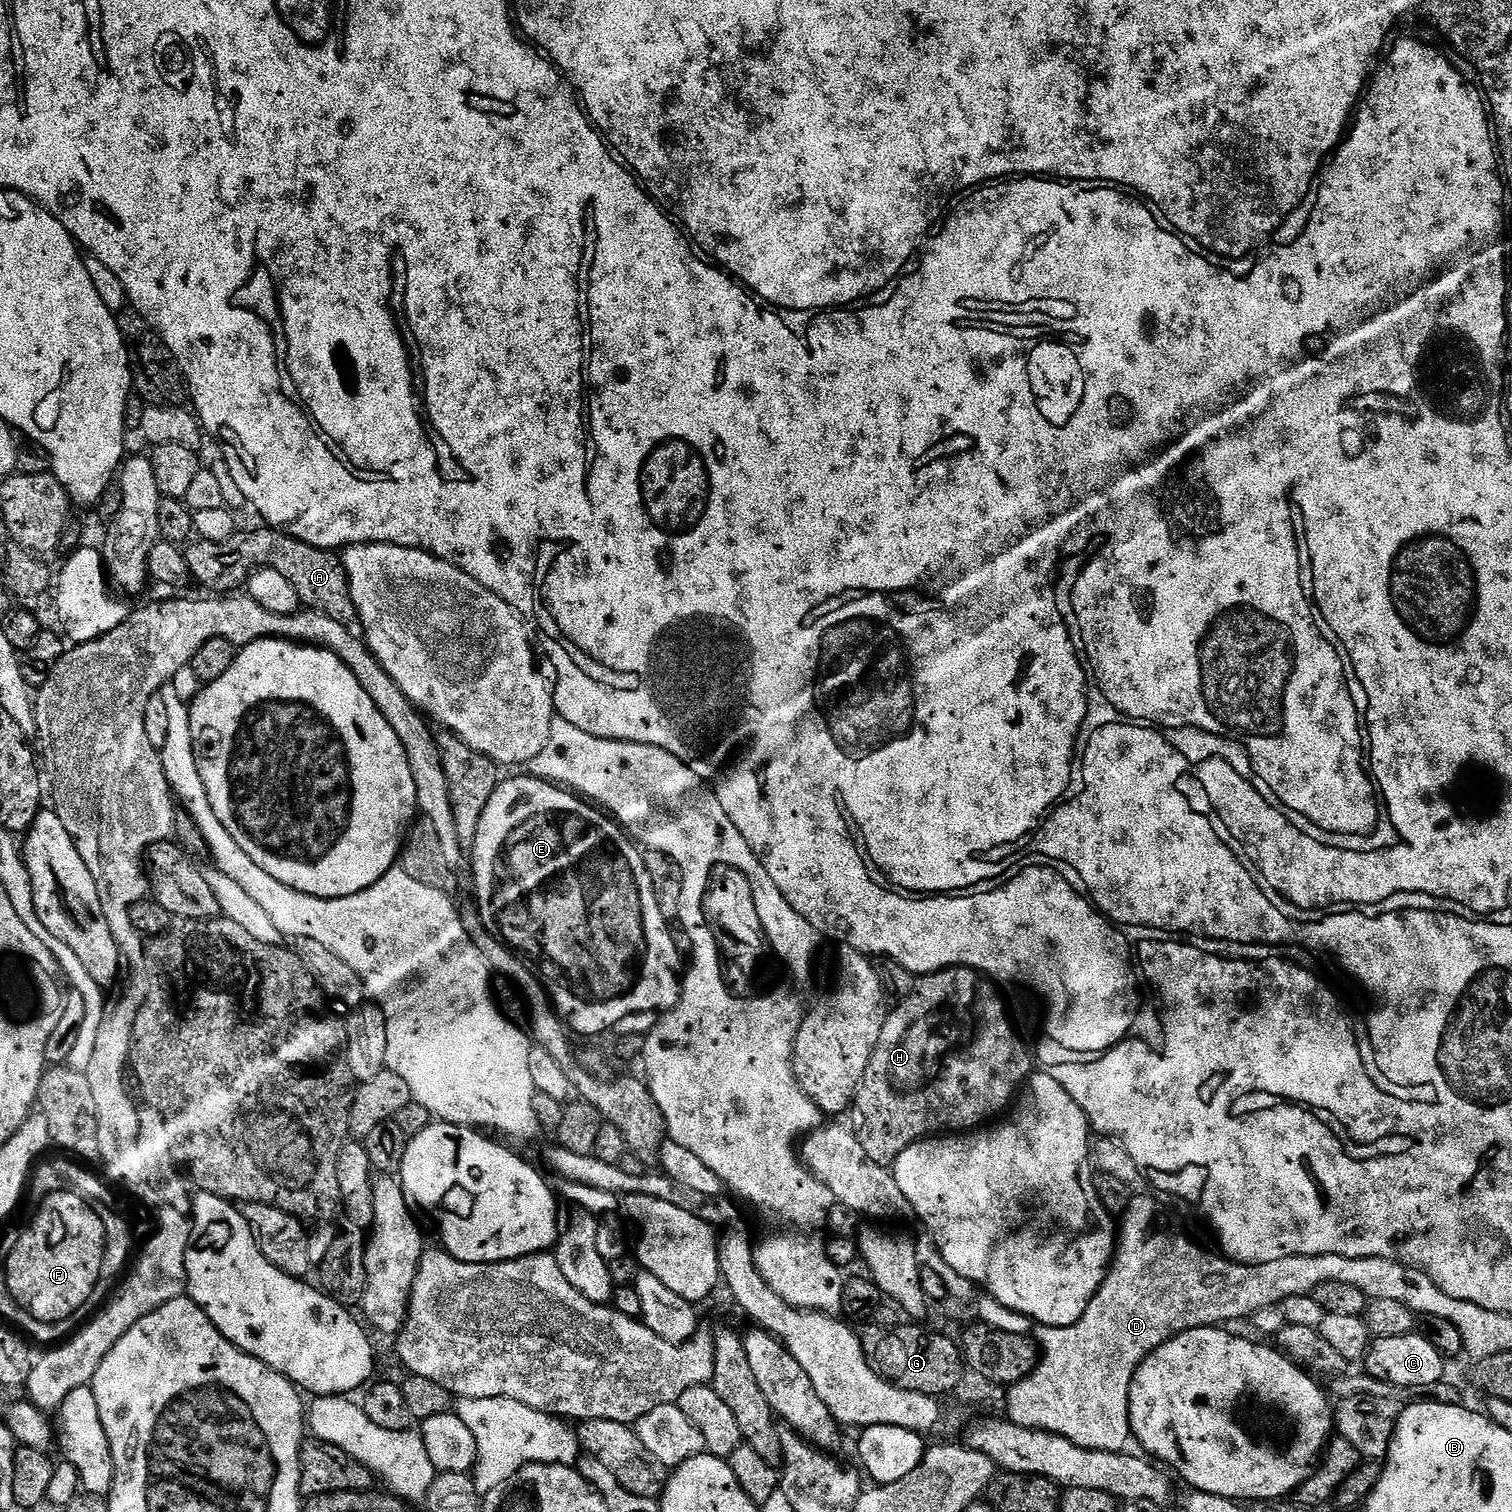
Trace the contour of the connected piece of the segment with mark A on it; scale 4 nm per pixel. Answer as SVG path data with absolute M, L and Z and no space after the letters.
M259 527L253 532L237 531L235 536L226 538L226 542L197 539L196 544L185 547L183 554L191 579L213 588L216 591L213 593L232 594L239 589L236 588L239 584L240 587L247 585L248 577L256 569L276 570L297 591L301 605L334 618L334 622L342 622L342 626L355 629L358 617L343 559L335 551L315 548L298 538L287 536L285 532L277 532L275 528Z

